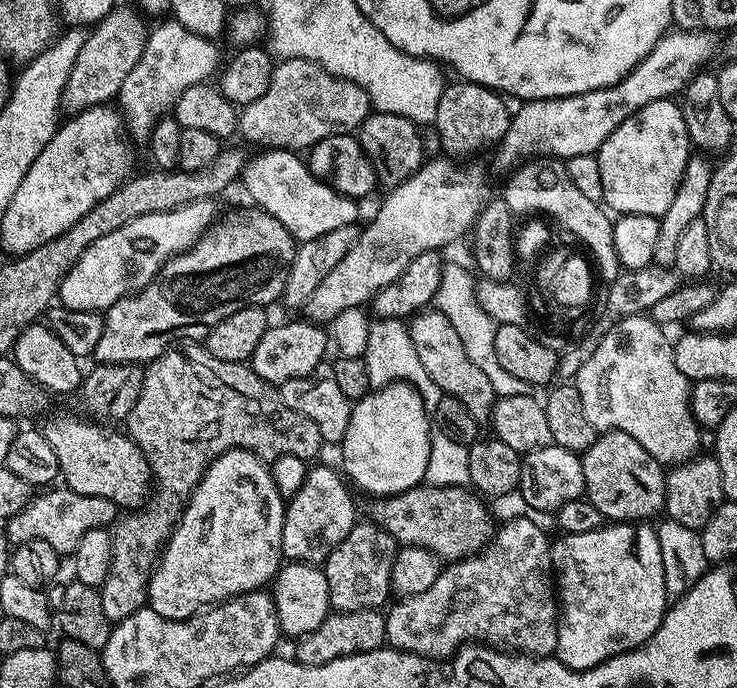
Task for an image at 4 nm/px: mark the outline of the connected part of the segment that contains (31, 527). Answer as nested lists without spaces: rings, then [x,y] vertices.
[[[56,486],[41,492],[44,493],[41,496],[33,495],[27,506],[7,521],[6,535],[13,545],[45,540],[54,546],[56,552],[71,554],[76,551],[78,542],[82,542],[82,534],[95,528],[108,528],[117,519],[118,509],[113,500],[83,496],[71,492],[66,486]]]

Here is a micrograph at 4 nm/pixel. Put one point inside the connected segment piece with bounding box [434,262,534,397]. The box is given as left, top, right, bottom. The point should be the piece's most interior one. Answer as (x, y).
(456, 298)

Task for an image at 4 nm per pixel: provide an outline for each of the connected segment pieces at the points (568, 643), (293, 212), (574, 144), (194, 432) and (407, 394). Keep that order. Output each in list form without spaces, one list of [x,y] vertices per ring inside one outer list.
[[[608,522],[586,534],[564,534],[559,538],[561,540],[553,539],[551,541],[554,588],[558,593],[558,642],[554,653],[555,659],[561,660],[568,668],[577,670],[593,668],[606,662],[611,656],[617,656],[644,645],[654,634],[654,630],[658,630],[665,612],[670,607],[670,597],[666,590],[664,571],[662,570],[662,546],[656,536],[656,528],[648,522]]]
[[[269,148],[247,161],[242,173],[242,185],[248,191],[255,207],[262,212],[269,212],[297,242],[322,238],[322,234],[330,234],[330,230],[338,230],[342,226],[350,226],[359,221],[360,212],[357,201],[341,192],[336,192],[330,185],[319,180],[308,169],[307,163],[300,160],[295,151],[286,148]]]
[[[669,31],[614,86],[590,90],[586,94],[574,94],[562,98],[529,99],[508,121],[508,129],[499,144],[495,145],[496,164],[500,168],[515,169],[525,160],[533,158],[563,158],[569,160],[578,154],[594,154],[642,106],[650,106],[650,102],[658,102],[683,93],[688,81],[701,71],[701,68],[718,52],[717,37],[710,32]]]
[[[188,346],[185,348],[188,348],[185,352],[176,352],[180,350],[169,350],[164,352],[157,360],[151,361],[151,363],[144,368],[142,392],[138,394],[138,402],[134,402],[134,410],[130,410],[130,414],[126,421],[127,435],[131,436],[133,442],[139,446],[141,454],[146,458],[146,462],[152,471],[154,491],[151,493],[150,499],[145,507],[139,510],[125,511],[110,528],[112,533],[110,574],[106,574],[106,578],[104,579],[103,584],[100,585],[99,590],[100,597],[102,598],[102,611],[106,613],[106,618],[113,622],[130,618],[130,614],[134,614],[138,609],[147,605],[148,583],[152,577],[152,572],[156,569],[156,561],[159,560],[160,553],[164,551],[164,545],[167,544],[170,534],[176,528],[176,523],[180,521],[180,514],[184,511],[185,504],[187,504],[188,499],[192,497],[192,492],[198,486],[200,479],[204,476],[205,470],[211,466],[212,461],[217,460],[219,456],[226,454],[232,448],[244,448],[248,452],[254,453],[265,462],[276,460],[279,456],[297,456],[298,458],[305,460],[305,462],[312,462],[317,459],[315,456],[319,454],[320,448],[322,449],[322,441],[318,434],[318,426],[314,426],[314,422],[310,422],[310,418],[306,418],[298,410],[286,406],[286,402],[280,396],[279,387],[267,384],[262,378],[258,378],[258,374],[254,374],[254,370],[248,364],[222,362],[222,358],[214,358],[214,354],[210,354],[208,349],[203,346]]]
[[[397,382],[387,384],[384,388],[369,390],[361,400],[353,403],[350,426],[346,426],[344,439],[338,445],[338,451],[345,456],[343,475],[353,485],[356,483],[362,491],[369,492],[369,497],[372,498],[396,496],[411,488],[421,487],[425,483],[426,462],[430,462],[434,436],[431,423],[433,424],[430,419],[430,410],[425,406],[424,400],[413,384]]]

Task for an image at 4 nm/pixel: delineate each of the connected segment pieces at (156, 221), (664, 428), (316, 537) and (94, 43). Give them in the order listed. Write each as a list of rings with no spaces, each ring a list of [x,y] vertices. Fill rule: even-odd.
[[[215,199],[195,200],[173,212],[134,218],[134,222],[126,222],[126,226],[110,234],[102,234],[102,238],[91,244],[62,278],[59,303],[70,310],[103,314],[123,296],[140,291],[160,273],[160,268],[167,260],[179,252],[185,252],[187,248],[193,248],[212,227],[218,216],[216,203]]]
[[[641,314],[638,316],[622,316],[615,321],[617,324],[607,329],[605,336],[598,344],[598,350],[594,351],[582,368],[578,370],[574,383],[578,394],[582,398],[582,410],[586,410],[586,418],[590,418],[592,425],[598,430],[607,430],[610,432],[621,432],[622,434],[630,434],[630,438],[634,438],[634,442],[638,442],[638,446],[642,446],[642,450],[646,450],[646,454],[650,454],[657,462],[665,466],[675,466],[677,464],[684,464],[693,456],[697,455],[701,451],[700,448],[700,435],[702,435],[702,429],[699,424],[696,423],[695,418],[692,417],[692,384],[686,378],[686,374],[682,374],[682,370],[678,370],[678,366],[674,362],[674,344],[668,336],[663,327],[659,324],[655,324],[651,318],[651,315]]]
[[[317,463],[309,467],[302,486],[287,501],[282,526],[282,550],[289,561],[302,564],[323,565],[334,546],[350,534],[350,530],[358,523],[356,504],[348,493],[349,485],[339,471]]]
[[[117,6],[109,10],[89,31],[82,50],[78,50],[78,58],[74,58],[74,70],[70,70],[70,78],[66,78],[60,99],[65,113],[75,114],[119,97],[122,82],[126,82],[126,74],[130,74],[130,70],[138,66],[138,58],[142,58],[149,33],[144,23],[145,17],[135,7]]]

